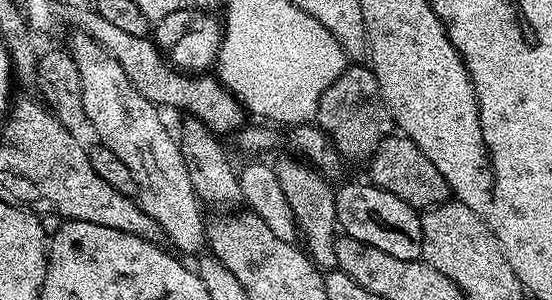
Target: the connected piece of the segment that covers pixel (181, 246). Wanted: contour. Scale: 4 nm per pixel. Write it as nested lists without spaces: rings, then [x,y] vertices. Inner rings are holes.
[[[77,33],[73,37],[70,56],[81,77],[81,97],[85,120],[90,125],[92,122],[92,127],[96,130],[97,137],[100,138],[97,140],[114,153],[118,153],[118,158],[126,165],[126,169],[130,169],[130,177],[134,177],[136,182],[136,195],[140,208],[146,213],[150,213],[150,217],[154,217],[154,221],[158,221],[161,232],[172,241],[173,245],[171,244],[171,246],[177,252],[185,251],[188,255],[194,254],[200,246],[202,248],[205,246],[206,219],[205,216],[200,216],[202,204],[194,193],[194,185],[190,185],[190,177],[180,152],[179,142],[174,138],[173,132],[172,135],[168,132],[167,125],[160,120],[159,113],[161,114],[161,112],[158,110],[157,104],[151,103],[146,97],[142,97],[142,93],[138,93],[138,89],[134,89],[130,77],[126,77],[122,65],[118,65],[116,58],[89,35]]]

